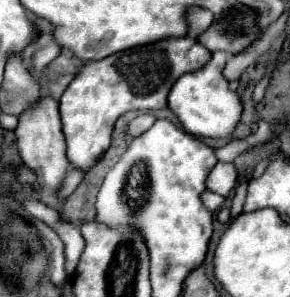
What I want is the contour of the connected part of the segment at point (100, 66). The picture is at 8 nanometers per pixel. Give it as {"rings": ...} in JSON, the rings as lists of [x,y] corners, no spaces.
{"rings":[[[188,35],[120,51],[100,61],[88,61],[60,99],[60,117],[70,167],[84,173],[90,171],[92,165],[110,147],[110,135],[120,115],[136,109],[164,109],[168,91],[176,79],[188,71],[200,69],[208,59],[208,49],[204,49],[192,35]]]}

